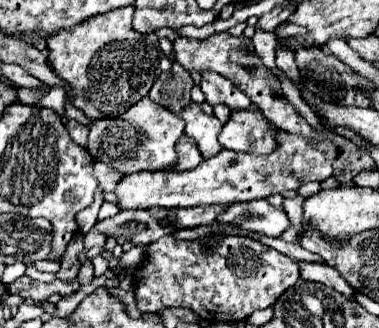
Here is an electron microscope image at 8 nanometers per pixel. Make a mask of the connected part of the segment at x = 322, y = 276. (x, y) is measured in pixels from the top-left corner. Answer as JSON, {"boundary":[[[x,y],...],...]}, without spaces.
{"boundary":[[[300,261],[298,267],[300,267],[300,279],[322,283],[322,285],[332,287],[334,291],[346,295],[348,299],[352,299],[352,287],[338,275],[338,271],[334,271],[334,267],[322,265],[322,263],[304,263],[304,261]]]}

